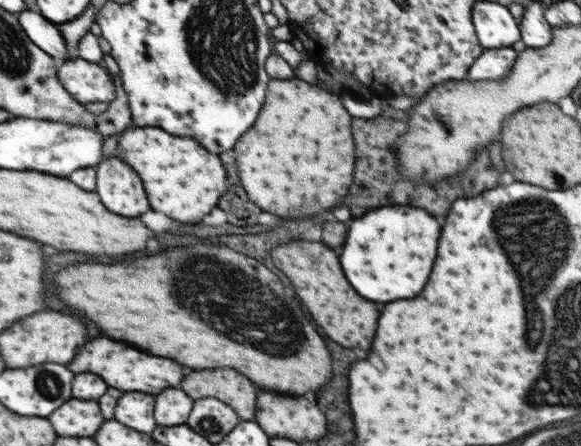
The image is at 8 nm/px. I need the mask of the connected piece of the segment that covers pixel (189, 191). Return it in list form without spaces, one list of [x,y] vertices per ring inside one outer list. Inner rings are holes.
[[[132,126],[118,133],[118,144],[117,156],[143,178],[145,192],[151,198],[149,204],[155,212],[179,218],[181,222],[199,222],[217,206],[227,186],[225,168],[219,156],[207,152],[197,139],[177,136],[159,127]]]

